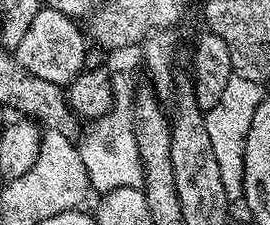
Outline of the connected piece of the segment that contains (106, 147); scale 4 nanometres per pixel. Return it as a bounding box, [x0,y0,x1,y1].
[78,73,143,194]

